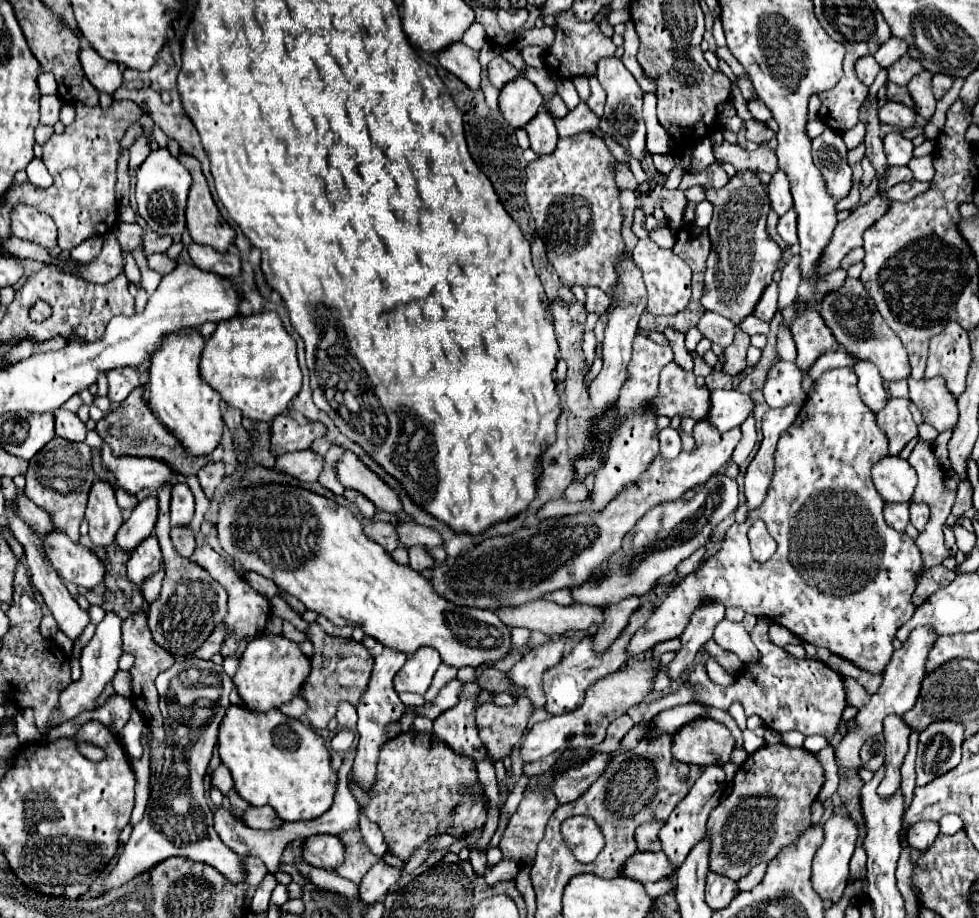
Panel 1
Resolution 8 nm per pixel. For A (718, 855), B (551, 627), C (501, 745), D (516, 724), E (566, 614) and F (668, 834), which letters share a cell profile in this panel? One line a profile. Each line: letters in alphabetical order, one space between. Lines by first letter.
A
B E
C D
F

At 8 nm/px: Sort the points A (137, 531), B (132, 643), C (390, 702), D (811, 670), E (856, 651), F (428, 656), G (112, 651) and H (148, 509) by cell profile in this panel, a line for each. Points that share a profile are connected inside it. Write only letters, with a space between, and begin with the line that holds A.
A H
B
C
D
E
F
G

